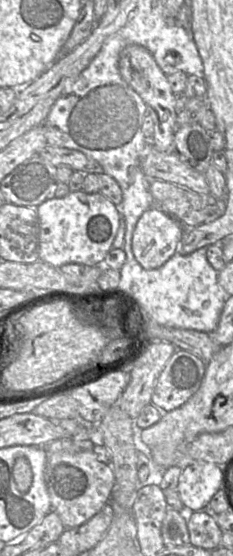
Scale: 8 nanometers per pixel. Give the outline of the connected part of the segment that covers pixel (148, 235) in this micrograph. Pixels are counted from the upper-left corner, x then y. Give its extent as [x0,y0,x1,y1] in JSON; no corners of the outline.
[132,205,184,269]

